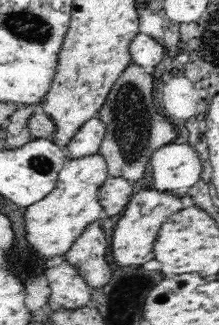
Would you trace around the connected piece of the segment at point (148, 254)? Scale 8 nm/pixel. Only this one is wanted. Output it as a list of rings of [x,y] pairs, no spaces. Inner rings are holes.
[[[136,188],[124,214],[118,220],[112,234],[112,256],[118,266],[142,266],[148,260],[154,260],[152,244],[158,236],[160,226],[168,220],[168,216],[182,210],[182,202],[174,198],[172,192],[160,192],[159,190],[140,190]]]

